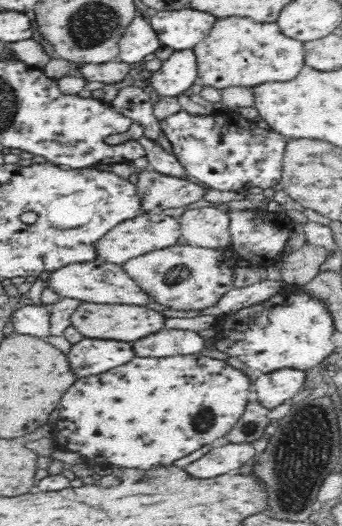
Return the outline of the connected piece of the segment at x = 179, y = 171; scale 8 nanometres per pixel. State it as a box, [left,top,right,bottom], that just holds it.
[137,136,188,180]

